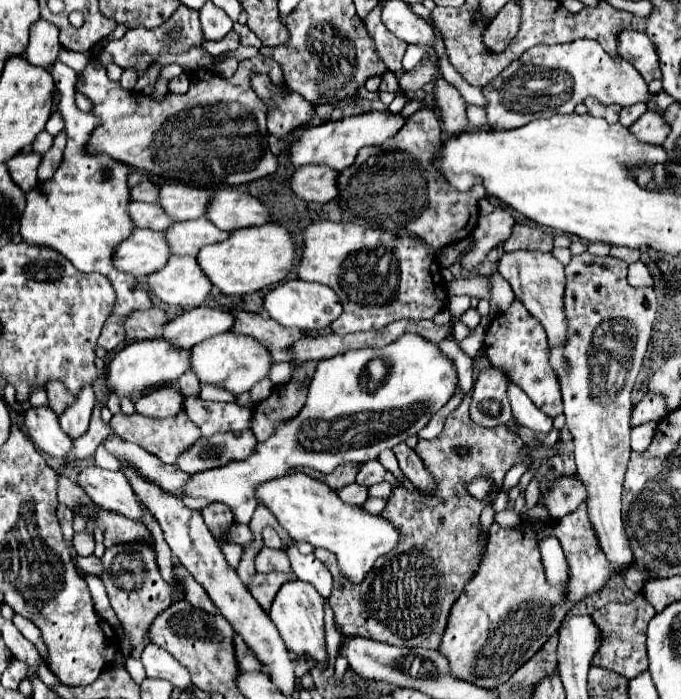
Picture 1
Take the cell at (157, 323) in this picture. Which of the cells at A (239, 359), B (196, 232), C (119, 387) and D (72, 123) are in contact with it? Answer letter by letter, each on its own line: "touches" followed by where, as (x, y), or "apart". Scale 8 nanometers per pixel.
A: apart
B: apart
C: touches (144, 339)
D: touches (127, 318)

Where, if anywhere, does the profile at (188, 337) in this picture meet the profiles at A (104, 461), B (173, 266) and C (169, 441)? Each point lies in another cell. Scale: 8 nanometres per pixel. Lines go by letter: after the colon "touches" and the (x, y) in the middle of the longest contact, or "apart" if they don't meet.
A: apart
B: touches (194, 306)
C: apart

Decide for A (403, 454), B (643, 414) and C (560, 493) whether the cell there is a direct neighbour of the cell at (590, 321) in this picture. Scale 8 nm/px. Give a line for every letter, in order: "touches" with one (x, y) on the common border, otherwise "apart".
A: apart
B: touches (630, 416)
C: touches (583, 484)

